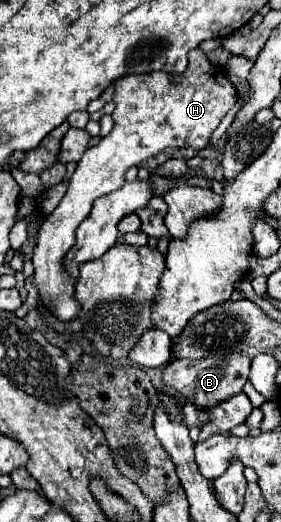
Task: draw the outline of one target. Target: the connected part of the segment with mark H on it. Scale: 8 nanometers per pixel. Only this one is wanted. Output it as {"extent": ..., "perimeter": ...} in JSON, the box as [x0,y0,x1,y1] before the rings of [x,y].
{"extent":[34,49,238,321],"perimeter":[[[200,49],[188,53],[190,63],[182,75],[170,75],[154,71],[146,75],[126,75],[116,81],[112,101],[116,109],[112,113],[114,129],[102,137],[96,147],[90,147],[80,159],[74,175],[70,177],[68,191],[60,205],[44,219],[38,241],[34,247],[34,283],[40,291],[44,305],[52,309],[52,315],[60,321],[72,321],[78,317],[78,301],[74,299],[74,281],[68,279],[62,259],[74,245],[76,227],[90,215],[92,203],[120,189],[130,167],[158,155],[172,147],[204,149],[210,145],[212,131],[220,125],[222,117],[236,105],[238,95],[222,67],[214,67]]]}

